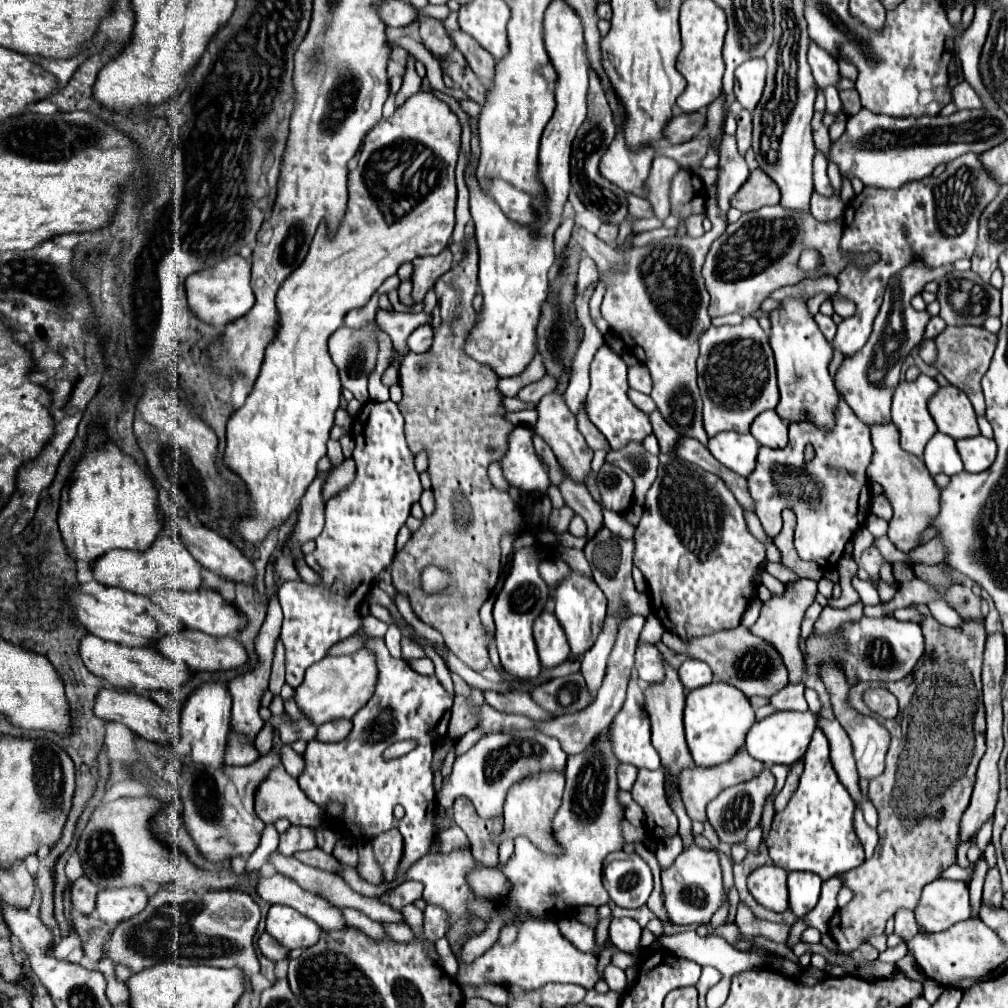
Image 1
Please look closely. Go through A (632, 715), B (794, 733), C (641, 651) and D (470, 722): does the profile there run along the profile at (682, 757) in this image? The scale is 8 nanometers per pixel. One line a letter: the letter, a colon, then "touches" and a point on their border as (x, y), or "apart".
A: touches (650, 728)
B: apart
C: touches (663, 675)
D: apart

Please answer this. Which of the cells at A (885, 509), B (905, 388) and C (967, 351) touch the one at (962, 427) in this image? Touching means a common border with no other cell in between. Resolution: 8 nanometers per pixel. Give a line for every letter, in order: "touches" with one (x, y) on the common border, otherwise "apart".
A: apart
B: touches (929, 410)
C: touches (965, 395)

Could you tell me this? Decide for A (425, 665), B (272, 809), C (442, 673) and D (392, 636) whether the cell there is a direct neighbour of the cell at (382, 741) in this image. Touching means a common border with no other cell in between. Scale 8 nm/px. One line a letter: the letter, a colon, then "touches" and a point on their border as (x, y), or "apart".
A: touches (416, 671)
B: touches (307, 795)
C: touches (442, 686)
D: touches (389, 650)

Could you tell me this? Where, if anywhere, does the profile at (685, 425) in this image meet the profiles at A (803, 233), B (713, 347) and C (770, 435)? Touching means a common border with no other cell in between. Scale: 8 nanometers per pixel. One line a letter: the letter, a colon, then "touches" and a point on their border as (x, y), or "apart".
A: touches (703, 276)
B: touches (697, 384)
C: apart

